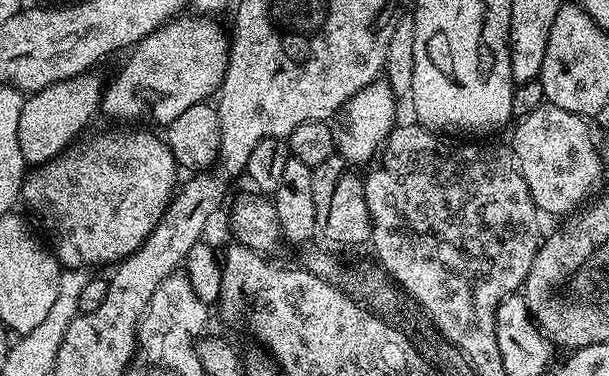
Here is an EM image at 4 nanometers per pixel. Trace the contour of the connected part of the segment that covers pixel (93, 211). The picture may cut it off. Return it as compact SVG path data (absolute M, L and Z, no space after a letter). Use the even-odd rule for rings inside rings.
M144 128L112 129L116 130L96 134L81 146L72 144L56 158L33 165L20 185L20 198L40 221L45 234L43 237L56 255L56 261L69 270L104 266L107 262L119 264L136 253L158 224L178 186L178 167L167 141L161 135L159 138L148 130L140 130Z

